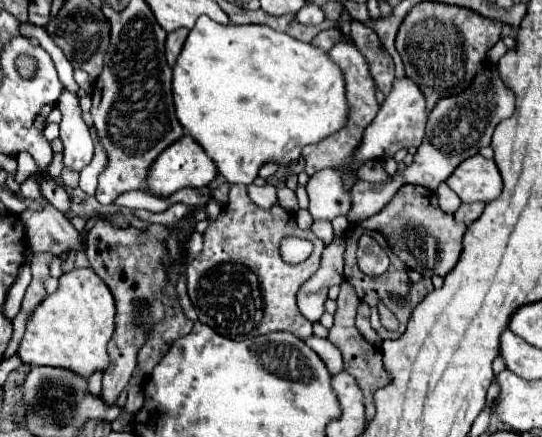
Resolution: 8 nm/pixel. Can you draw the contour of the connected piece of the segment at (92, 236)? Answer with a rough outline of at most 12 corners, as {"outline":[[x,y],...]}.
{"outline":[[96,219],[84,253],[116,299],[102,401],[114,405],[164,319],[162,241]]}

